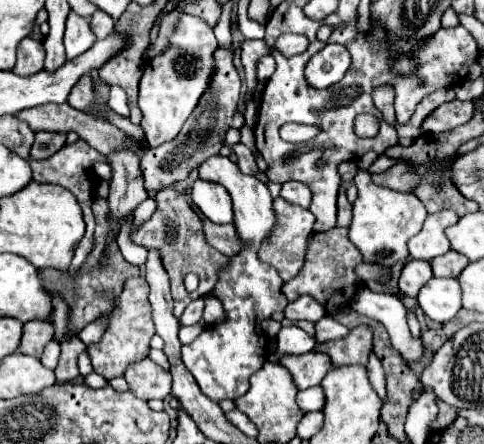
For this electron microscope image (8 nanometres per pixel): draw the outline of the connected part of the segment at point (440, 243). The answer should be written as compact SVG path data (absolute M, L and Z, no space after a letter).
M439 211L429 215L425 219L421 233L409 239L409 255L413 259L431 261L447 253L451 247L449 247L449 239L445 237L445 229L455 225L457 221L459 217L455 215L455 211Z

